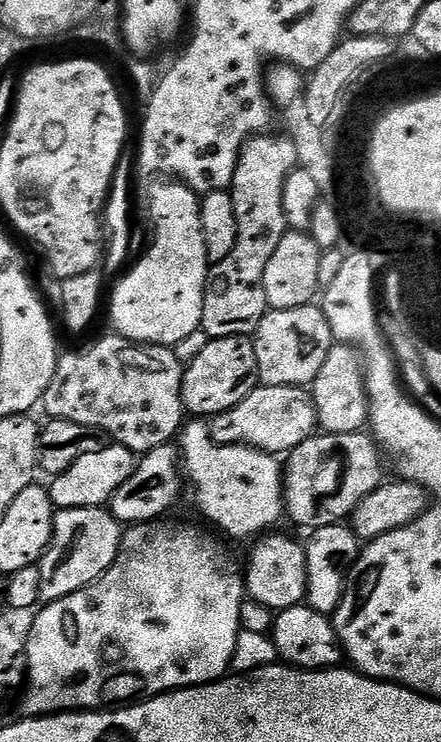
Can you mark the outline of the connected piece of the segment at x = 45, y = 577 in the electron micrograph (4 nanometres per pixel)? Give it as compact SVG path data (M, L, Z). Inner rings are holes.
M107 507L66 508L56 513L52 541L38 565L42 576L40 599L61 600L95 584L111 568L120 553L122 526Z

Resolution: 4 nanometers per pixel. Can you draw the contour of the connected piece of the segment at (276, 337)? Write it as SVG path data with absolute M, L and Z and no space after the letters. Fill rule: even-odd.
M311 303L294 310L271 309L256 327L254 343L260 384L302 388L312 385L314 378L318 378L318 370L322 370L326 354L330 354L334 337L323 307Z

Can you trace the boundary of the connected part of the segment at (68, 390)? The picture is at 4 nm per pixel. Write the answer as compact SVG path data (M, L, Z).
M107 334L93 342L81 352L68 352L56 361L54 378L42 401L42 408L53 420L69 420L82 426L102 430L112 437L115 443L128 448L131 452L143 454L158 446L169 443L181 431L186 420L182 402L182 378L185 365L181 364L175 351L157 344L145 346L135 344L124 336Z

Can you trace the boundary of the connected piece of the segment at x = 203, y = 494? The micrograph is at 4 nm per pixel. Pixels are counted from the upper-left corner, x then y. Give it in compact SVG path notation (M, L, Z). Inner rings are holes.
M200 418L189 419L183 425L178 447L183 475L201 514L217 524L225 537L251 541L275 529L272 527L285 519L284 470L273 453L247 448L244 444L216 444L211 427Z

